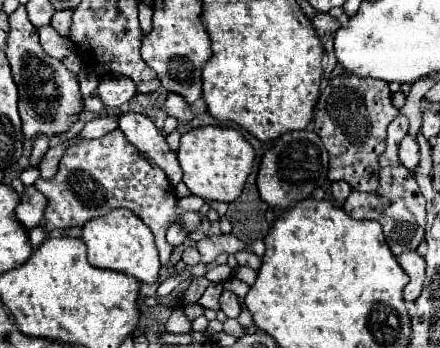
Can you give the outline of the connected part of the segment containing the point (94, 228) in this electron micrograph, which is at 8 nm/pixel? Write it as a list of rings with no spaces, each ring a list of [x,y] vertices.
[[[116,208],[104,216],[92,218],[90,222],[84,224],[82,240],[88,246],[88,262],[92,266],[124,272],[124,274],[134,276],[140,282],[146,282],[146,284],[156,282],[158,272],[160,272],[160,262],[158,262],[152,232],[130,210]]]

